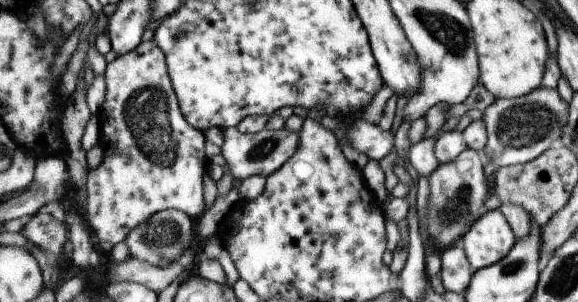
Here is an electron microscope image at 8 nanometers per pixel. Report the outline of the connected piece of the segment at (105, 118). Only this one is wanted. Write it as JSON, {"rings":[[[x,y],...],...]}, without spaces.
{"rings":[[[151,39],[107,65],[105,100],[99,112],[103,158],[98,167],[89,171],[85,216],[101,242],[113,245],[125,242],[138,225],[163,210],[175,208],[196,221],[206,214],[204,175],[210,165],[206,157],[206,137],[202,130],[190,125],[182,113],[167,60],[165,50]]]}

